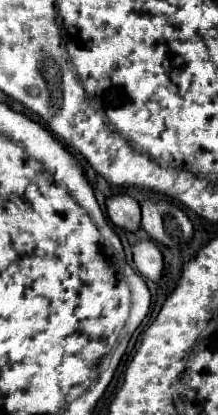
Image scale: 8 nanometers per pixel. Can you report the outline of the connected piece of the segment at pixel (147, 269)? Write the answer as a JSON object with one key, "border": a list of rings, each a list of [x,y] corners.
{"border":[[[140,241],[132,247],[134,251],[134,265],[142,277],[158,283],[162,277],[162,253],[154,241]]]}

